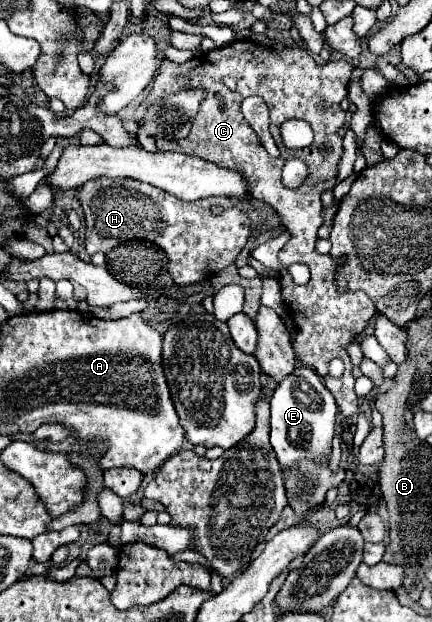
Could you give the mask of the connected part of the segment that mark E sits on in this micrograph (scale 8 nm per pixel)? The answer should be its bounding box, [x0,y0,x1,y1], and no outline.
[271,367,337,467]

